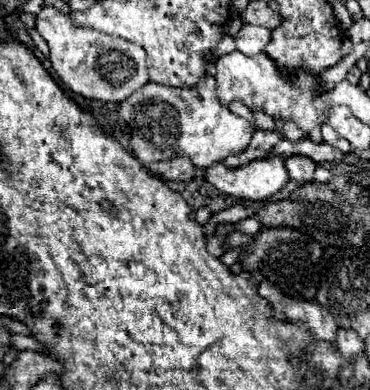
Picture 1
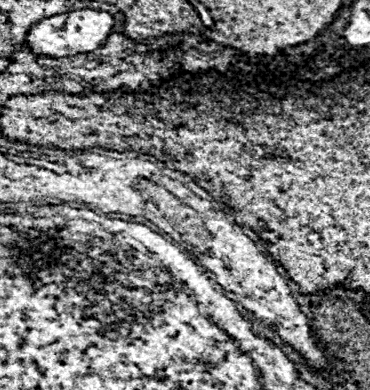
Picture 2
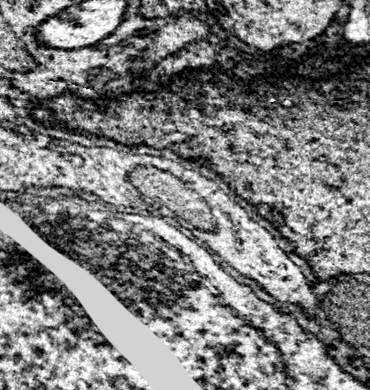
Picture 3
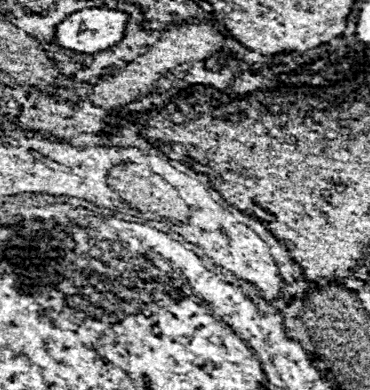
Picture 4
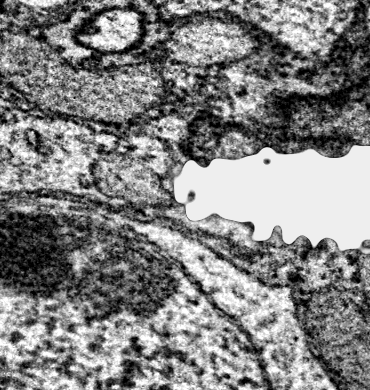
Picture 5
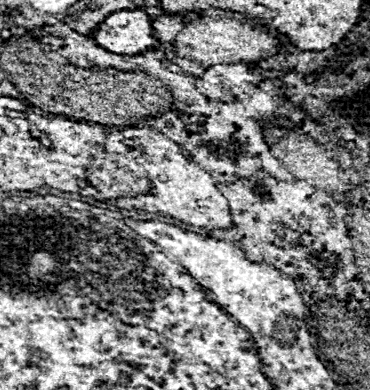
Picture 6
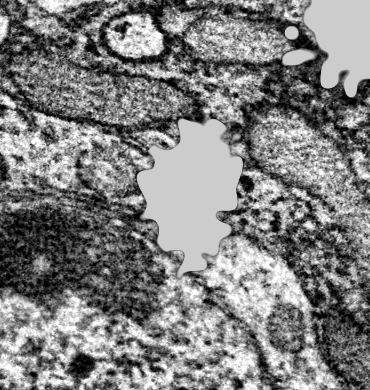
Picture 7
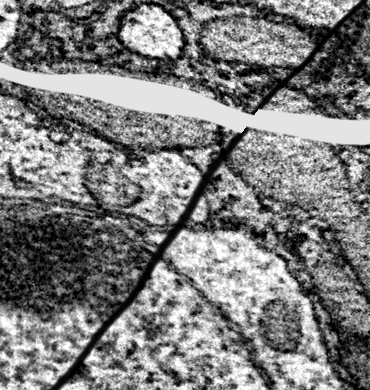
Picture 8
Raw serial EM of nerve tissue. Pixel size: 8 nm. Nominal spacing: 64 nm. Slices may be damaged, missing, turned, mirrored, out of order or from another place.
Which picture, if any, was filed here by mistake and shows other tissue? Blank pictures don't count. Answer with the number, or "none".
1

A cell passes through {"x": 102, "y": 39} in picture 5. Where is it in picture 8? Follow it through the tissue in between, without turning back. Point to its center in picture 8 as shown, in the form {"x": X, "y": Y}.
{"x": 151, "y": 31}

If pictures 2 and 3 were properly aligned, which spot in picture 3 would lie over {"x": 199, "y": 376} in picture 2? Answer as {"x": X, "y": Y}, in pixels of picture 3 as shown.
{"x": 218, "y": 364}

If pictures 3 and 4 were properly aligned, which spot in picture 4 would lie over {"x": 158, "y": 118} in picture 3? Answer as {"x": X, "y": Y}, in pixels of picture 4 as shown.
{"x": 145, "y": 123}

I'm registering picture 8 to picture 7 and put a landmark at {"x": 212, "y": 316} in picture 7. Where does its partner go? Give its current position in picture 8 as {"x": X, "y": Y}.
{"x": 203, "y": 318}

